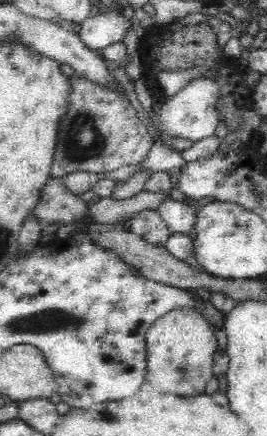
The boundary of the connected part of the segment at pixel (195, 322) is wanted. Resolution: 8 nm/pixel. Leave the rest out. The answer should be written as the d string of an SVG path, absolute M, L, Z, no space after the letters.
M181 308L168 311L155 320L145 335L145 382L155 390L176 396L205 394L207 381L214 375L214 354L221 337L211 331L205 317L198 310Z

